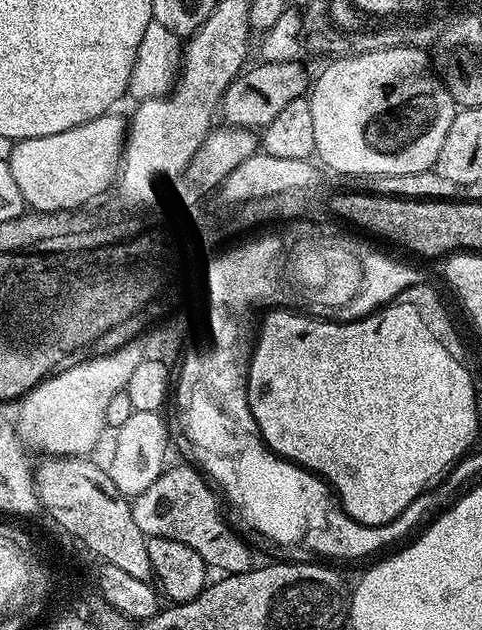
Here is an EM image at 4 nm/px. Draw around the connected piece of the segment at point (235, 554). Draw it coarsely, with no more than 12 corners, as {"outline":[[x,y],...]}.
{"outline":[[195,465],[131,499],[145,539],[178,540],[213,571],[253,569]]}

